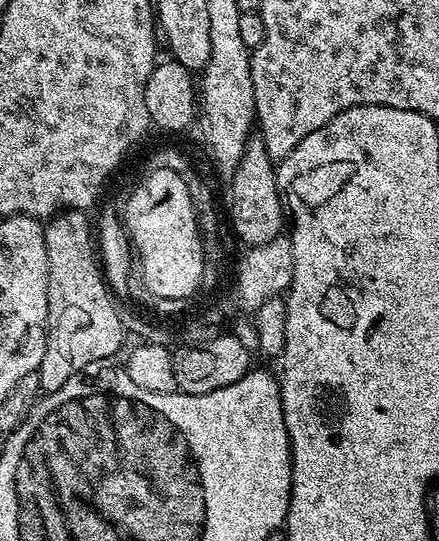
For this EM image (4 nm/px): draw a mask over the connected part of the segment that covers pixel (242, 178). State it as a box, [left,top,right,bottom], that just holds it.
[231,137,287,247]

